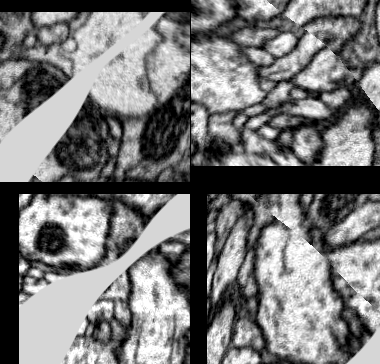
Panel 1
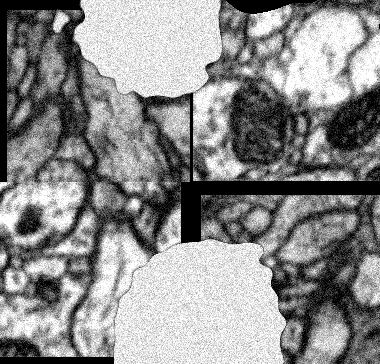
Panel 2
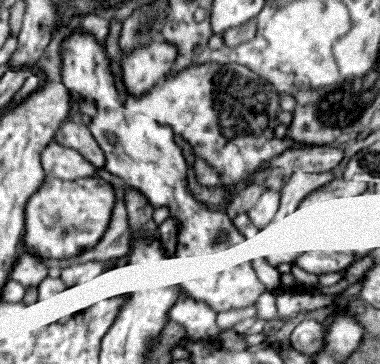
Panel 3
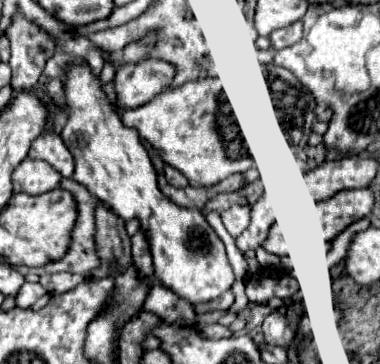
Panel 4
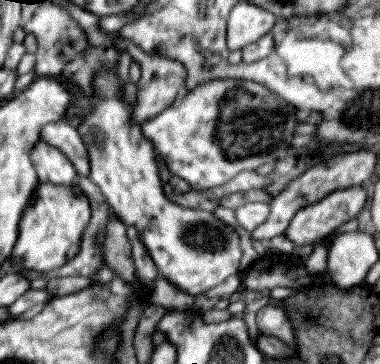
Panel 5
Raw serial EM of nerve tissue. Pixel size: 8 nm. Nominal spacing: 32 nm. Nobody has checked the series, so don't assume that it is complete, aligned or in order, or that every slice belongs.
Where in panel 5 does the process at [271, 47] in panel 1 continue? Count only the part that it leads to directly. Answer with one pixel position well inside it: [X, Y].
[252, 215]

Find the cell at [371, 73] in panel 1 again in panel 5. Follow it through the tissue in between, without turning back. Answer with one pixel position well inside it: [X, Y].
[349, 256]

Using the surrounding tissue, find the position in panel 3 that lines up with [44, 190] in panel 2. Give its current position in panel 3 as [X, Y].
[73, 197]

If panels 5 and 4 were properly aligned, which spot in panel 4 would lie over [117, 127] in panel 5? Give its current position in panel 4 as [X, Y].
[98, 125]

